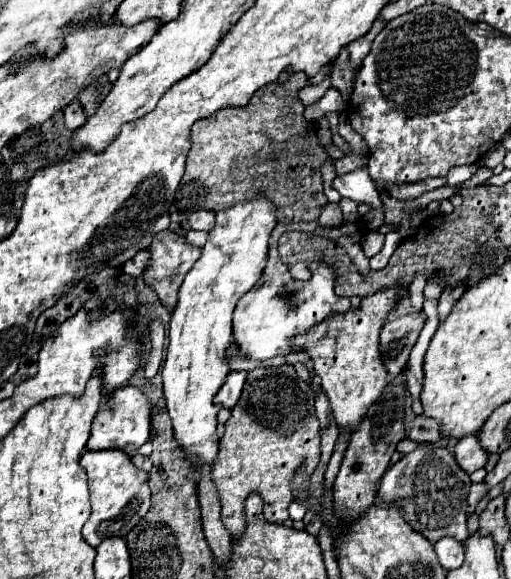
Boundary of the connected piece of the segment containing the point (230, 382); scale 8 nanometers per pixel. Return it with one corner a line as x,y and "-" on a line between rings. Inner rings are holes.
229,372
225,384
219,388
219,394
215,394
215,402
223,408
233,408
241,396
245,376
245,372

